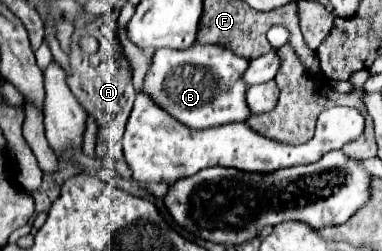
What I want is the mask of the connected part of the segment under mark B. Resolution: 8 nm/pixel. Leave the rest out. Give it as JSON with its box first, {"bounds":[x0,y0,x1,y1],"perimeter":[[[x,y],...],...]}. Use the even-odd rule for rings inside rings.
{"bounds":[144,44,250,128],"perimeter":[[[194,44],[186,50],[160,48],[154,54],[146,74],[144,88],[174,118],[190,128],[212,128],[230,122],[246,122],[250,116],[246,104],[244,70],[248,60],[236,56],[226,46]]]}

